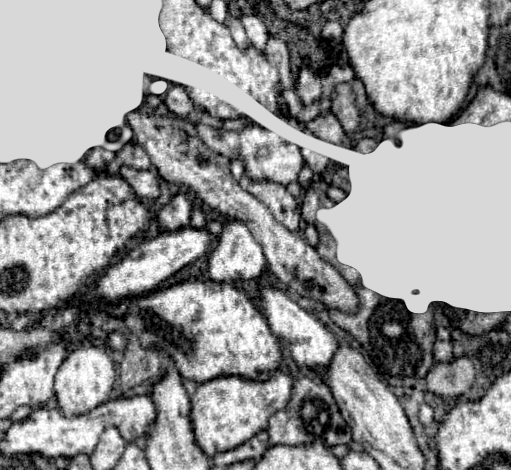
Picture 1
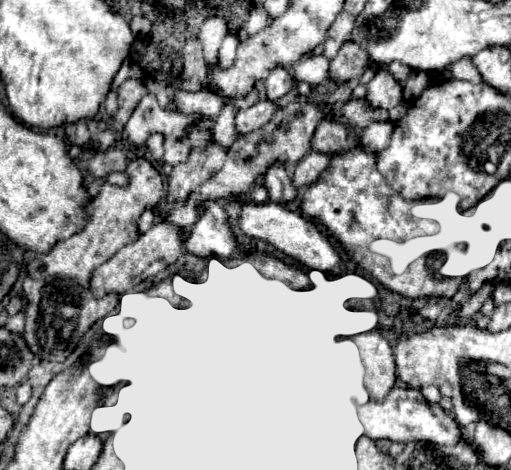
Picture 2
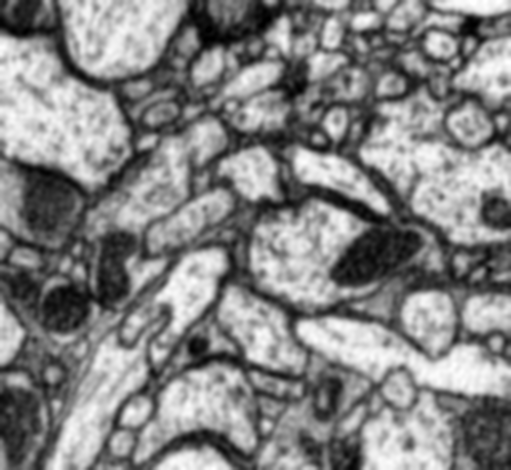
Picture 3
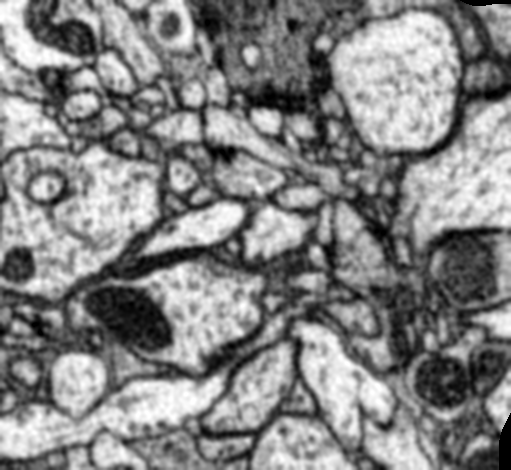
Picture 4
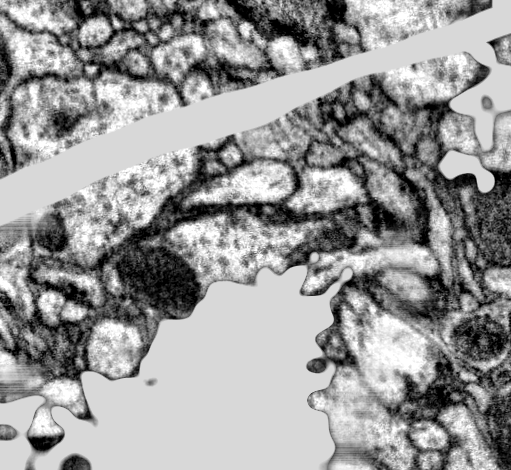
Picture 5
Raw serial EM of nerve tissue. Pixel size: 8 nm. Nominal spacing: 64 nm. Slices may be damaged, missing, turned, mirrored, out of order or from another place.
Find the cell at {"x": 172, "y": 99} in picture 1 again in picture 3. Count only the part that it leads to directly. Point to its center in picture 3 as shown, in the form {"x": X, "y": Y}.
{"x": 331, "y": 35}

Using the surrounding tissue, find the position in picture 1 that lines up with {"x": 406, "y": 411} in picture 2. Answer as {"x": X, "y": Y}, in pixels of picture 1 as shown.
{"x": 41, "y": 431}

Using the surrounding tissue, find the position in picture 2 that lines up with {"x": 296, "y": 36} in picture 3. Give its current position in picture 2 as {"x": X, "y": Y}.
{"x": 236, "y": 83}

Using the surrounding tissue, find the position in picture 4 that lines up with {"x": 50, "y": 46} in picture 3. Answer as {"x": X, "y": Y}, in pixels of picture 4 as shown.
{"x": 468, "y": 120}

